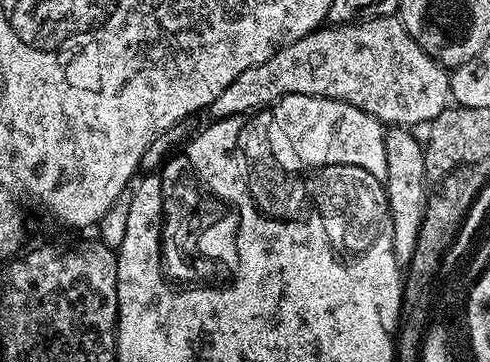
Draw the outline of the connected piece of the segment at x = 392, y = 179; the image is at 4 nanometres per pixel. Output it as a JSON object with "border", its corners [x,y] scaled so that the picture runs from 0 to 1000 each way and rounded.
{"border":[[[800,348],[786,376],[786,464],[788,544],[794,552],[796,599],[802,613],[802,680],[810,724],[816,735],[837,727],[847,696],[849,663],[855,652],[857,613],[865,602],[865,580],[873,558],[869,522],[869,472],[865,470],[867,417],[855,384],[835,356]]]}

